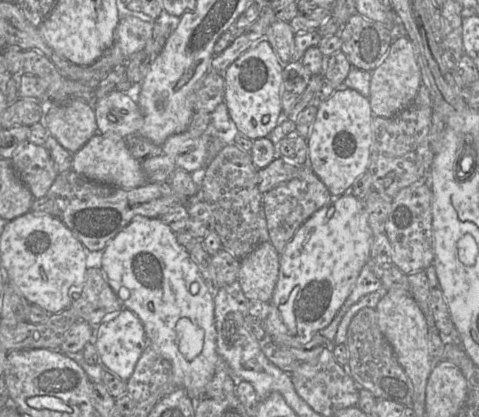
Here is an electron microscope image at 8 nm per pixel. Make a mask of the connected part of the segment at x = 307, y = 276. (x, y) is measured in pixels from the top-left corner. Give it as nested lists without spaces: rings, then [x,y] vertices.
[[[350,191],[334,197],[329,204],[305,221],[280,255],[278,280],[266,320],[267,336],[313,336],[327,327],[348,298],[361,269],[369,261],[373,236],[367,221],[364,201]]]

